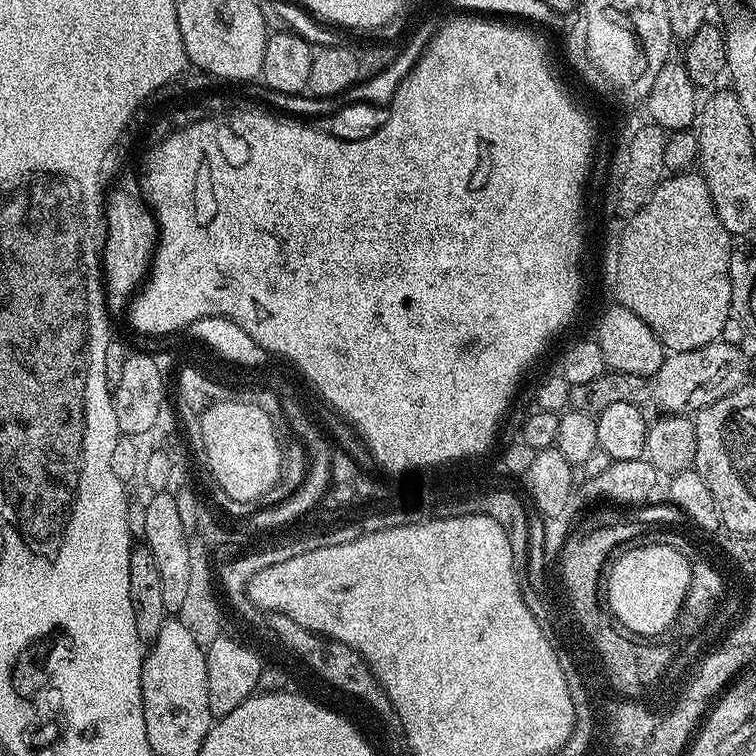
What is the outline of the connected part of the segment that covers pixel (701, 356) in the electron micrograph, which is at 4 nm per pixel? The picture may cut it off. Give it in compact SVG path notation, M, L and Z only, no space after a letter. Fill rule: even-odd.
M718 339L712 344L698 346L698 350L665 355L662 366L650 380L659 411L664 414L695 414L741 387L749 376L748 364L740 351L737 345Z

